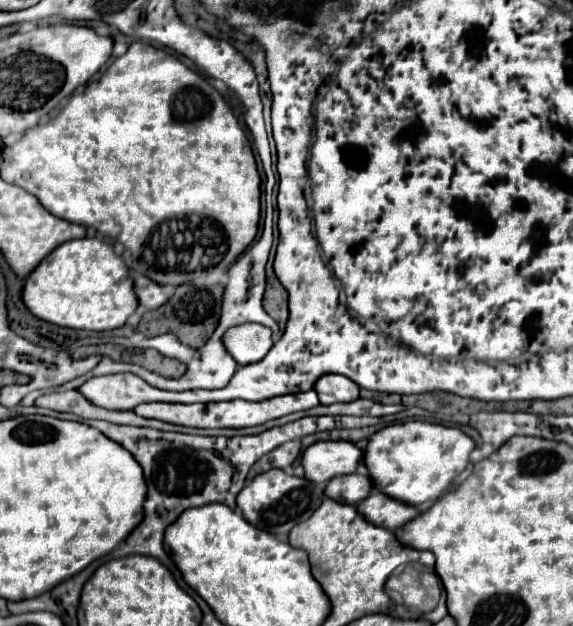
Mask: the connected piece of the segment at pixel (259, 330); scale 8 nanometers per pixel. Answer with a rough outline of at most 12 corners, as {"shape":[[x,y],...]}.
{"shape":[[240,324],[222,338],[240,364],[262,360],[272,332],[262,324]]}

